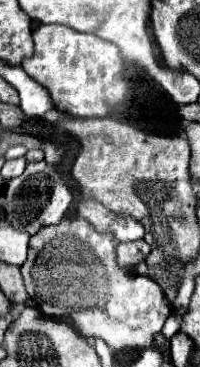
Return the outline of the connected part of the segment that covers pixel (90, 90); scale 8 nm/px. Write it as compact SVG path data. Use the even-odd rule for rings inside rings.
M38 25L32 37L34 53L22 61L22 69L48 89L58 111L70 113L74 117L106 117L128 101L130 87L124 77L124 59L116 45L110 45L110 41L102 41L90 33L78 33L66 25Z

